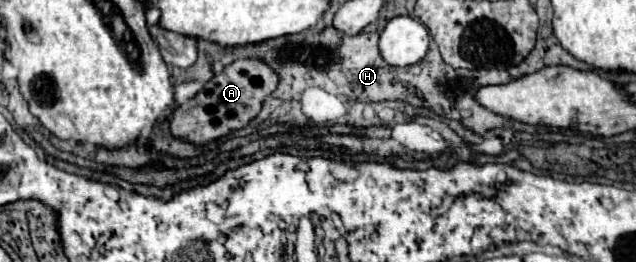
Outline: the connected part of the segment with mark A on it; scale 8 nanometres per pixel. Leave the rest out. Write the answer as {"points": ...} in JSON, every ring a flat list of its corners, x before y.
{"points":[[237,59,227,65,219,75,203,85,203,89,185,105,177,105,171,119,171,133,185,141,203,145,219,139,231,131,245,127,263,105,263,99,277,89,279,77,261,59]]}

